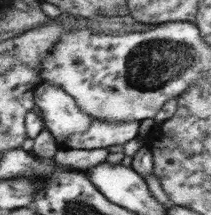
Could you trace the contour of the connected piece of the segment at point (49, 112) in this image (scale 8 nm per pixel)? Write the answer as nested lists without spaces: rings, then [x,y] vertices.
[[[53,83],[39,84],[34,90],[35,104],[41,109],[42,120],[45,126],[51,131],[55,142],[59,149],[101,149],[108,148],[108,146],[115,146],[115,144],[125,144],[134,141],[138,136],[139,121],[129,122],[111,122],[102,121],[98,118],[89,116],[85,111],[80,109],[76,100],[65,92],[60,86]]]

